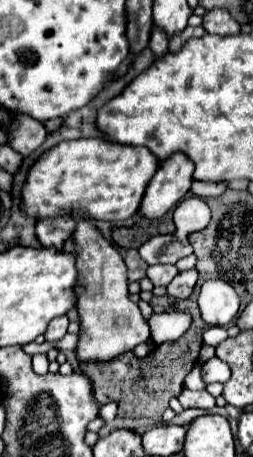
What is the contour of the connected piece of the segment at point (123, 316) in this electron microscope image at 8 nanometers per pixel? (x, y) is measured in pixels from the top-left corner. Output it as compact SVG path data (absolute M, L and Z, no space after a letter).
M80 219L74 235L66 241L64 251L76 255L78 281L74 287L76 293L76 311L80 315L80 333L76 345L78 361L112 361L136 345L150 339L148 321L142 317L136 303L128 299L128 275L126 265L116 247L102 237L102 233L86 219Z

